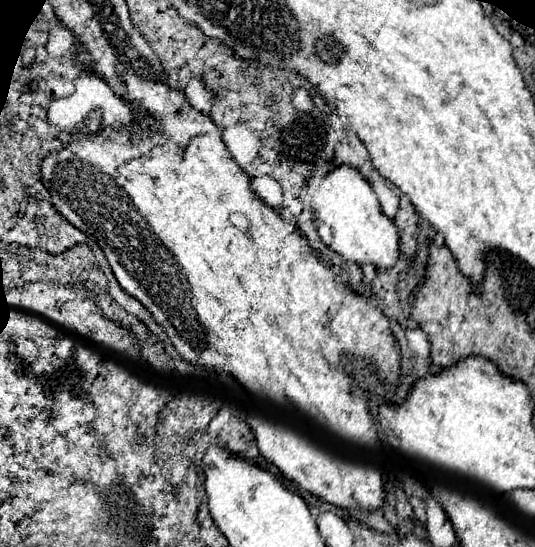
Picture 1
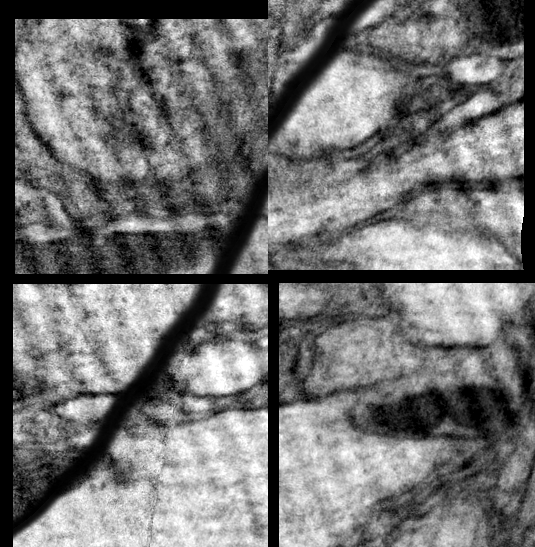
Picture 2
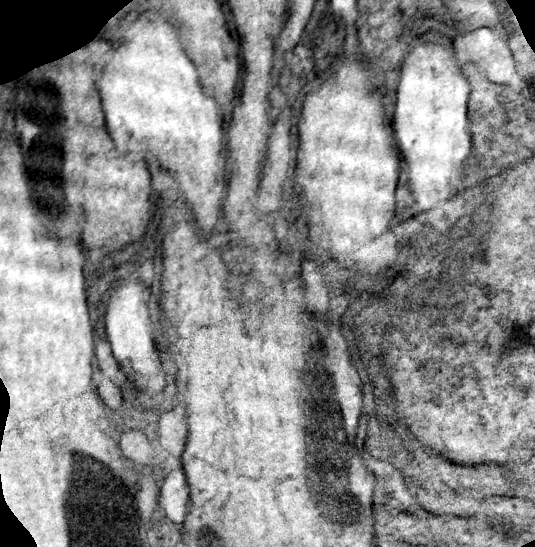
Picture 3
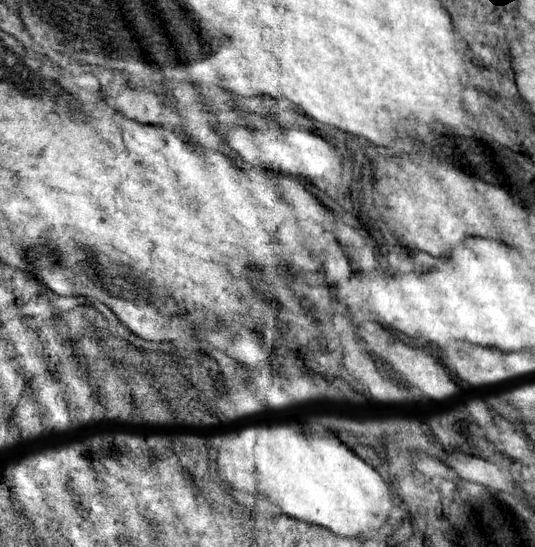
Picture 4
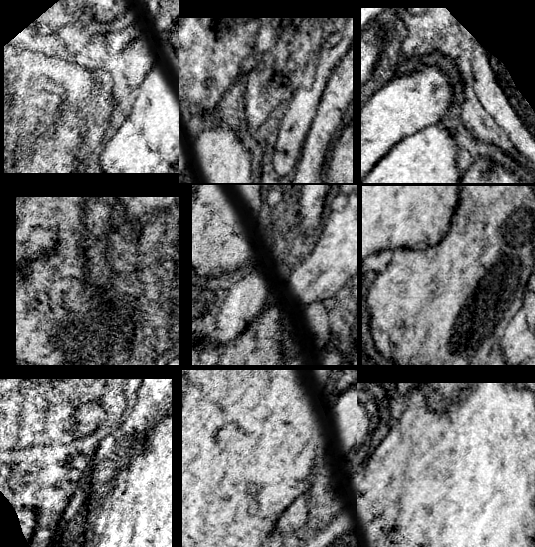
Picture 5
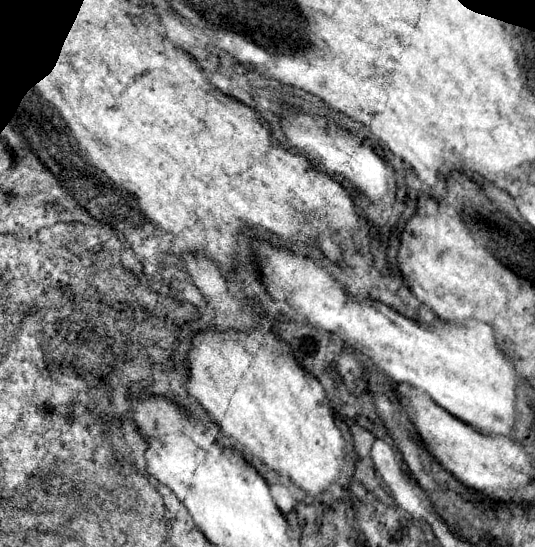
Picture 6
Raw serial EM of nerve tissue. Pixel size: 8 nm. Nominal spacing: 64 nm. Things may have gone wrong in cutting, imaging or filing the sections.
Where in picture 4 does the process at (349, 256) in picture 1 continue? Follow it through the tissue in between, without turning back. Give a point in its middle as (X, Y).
(296, 151)

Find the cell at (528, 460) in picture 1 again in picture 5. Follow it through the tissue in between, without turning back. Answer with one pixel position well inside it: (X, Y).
(405, 200)

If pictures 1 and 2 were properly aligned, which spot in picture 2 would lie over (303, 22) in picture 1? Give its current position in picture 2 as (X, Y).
(87, 483)

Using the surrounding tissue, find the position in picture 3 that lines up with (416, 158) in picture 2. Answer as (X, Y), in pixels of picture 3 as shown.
(271, 66)

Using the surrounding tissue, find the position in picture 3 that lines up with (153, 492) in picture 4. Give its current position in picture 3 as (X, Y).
(519, 277)

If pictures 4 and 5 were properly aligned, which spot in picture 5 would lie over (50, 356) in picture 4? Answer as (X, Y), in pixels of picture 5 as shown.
(55, 405)

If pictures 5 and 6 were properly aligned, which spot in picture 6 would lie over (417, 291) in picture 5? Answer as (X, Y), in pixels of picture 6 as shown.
(458, 282)

